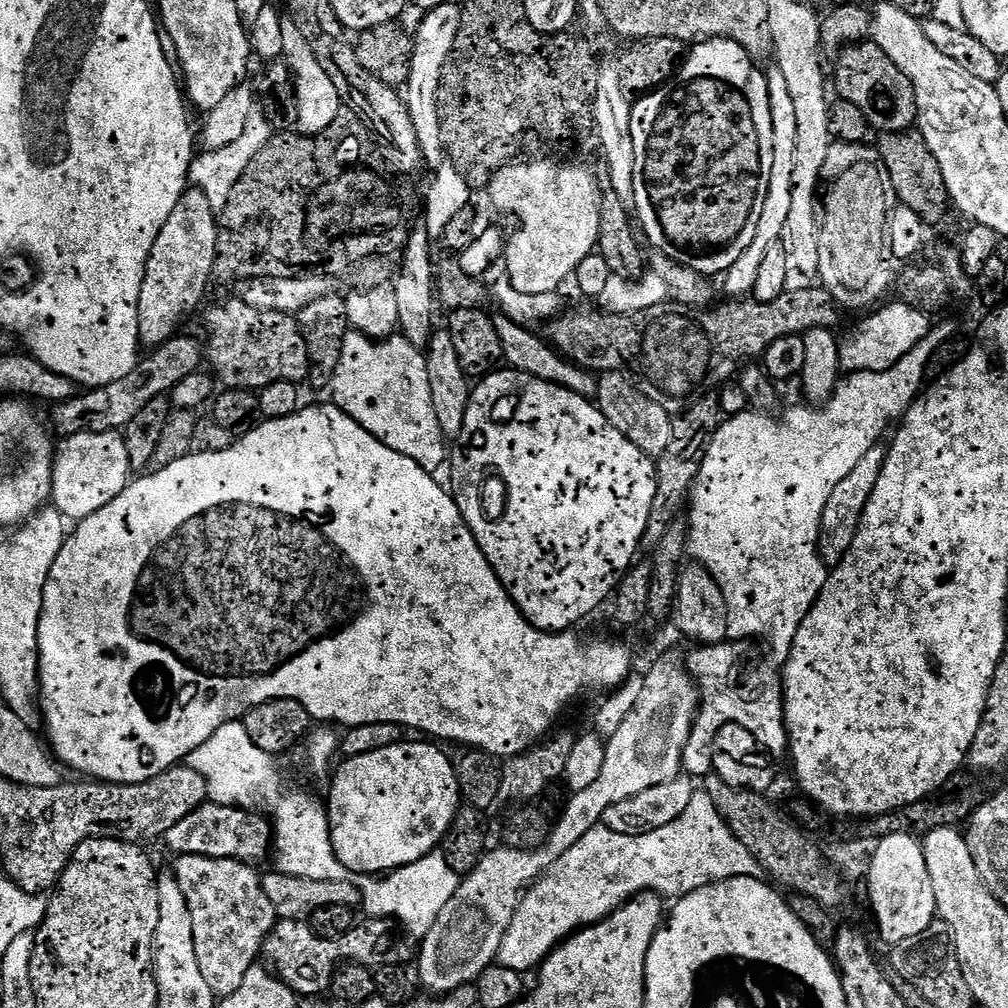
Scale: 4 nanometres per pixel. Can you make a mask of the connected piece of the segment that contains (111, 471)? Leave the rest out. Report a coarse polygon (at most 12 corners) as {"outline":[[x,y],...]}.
{"outline":[[119,431],[65,437],[51,503],[81,521],[132,471]]}

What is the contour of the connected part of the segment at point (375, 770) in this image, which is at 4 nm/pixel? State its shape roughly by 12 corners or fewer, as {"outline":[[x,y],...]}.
{"outline":[[409,739],[347,757],[326,799],[336,860],[387,874],[437,851],[455,763]]}

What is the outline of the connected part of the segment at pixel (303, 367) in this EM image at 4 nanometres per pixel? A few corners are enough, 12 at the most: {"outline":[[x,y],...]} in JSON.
{"outline":[[236,298],[210,309],[224,388],[307,381],[295,315]]}

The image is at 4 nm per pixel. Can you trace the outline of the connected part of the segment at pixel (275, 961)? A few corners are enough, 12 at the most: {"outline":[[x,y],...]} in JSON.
{"outline":[[277,919],[262,960],[297,997],[331,989],[345,962],[393,959],[391,920],[323,940]]}

